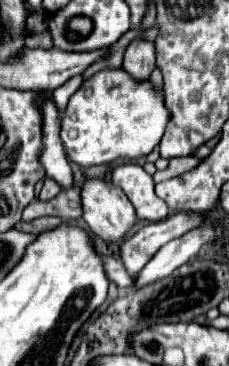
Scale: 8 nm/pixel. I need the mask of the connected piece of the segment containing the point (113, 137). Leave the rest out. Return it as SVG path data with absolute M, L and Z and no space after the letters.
M102 70L102 72L94 74L90 80L86 80L78 88L78 92L70 98L68 108L64 112L60 138L62 138L68 158L72 162L76 162L82 168L92 168L92 166L100 166L100 164L110 164L120 158L132 160L132 158L150 154L154 150L154 146L160 142L168 120L170 120L170 114L168 114L168 108L164 106L164 98L162 98L162 94L154 92L154 86L150 80L136 82L124 70Z

